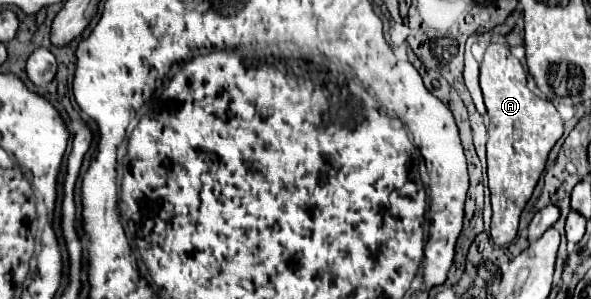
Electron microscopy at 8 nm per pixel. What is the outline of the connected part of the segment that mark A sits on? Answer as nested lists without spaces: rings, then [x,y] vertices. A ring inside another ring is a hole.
[[[493,42],[485,50],[481,62],[481,90],[489,117],[487,174],[493,206],[491,240],[499,246],[507,246],[517,234],[521,210],[539,182],[551,148],[563,136],[563,120],[549,100],[535,96],[527,88],[527,74],[521,62],[503,42]]]

